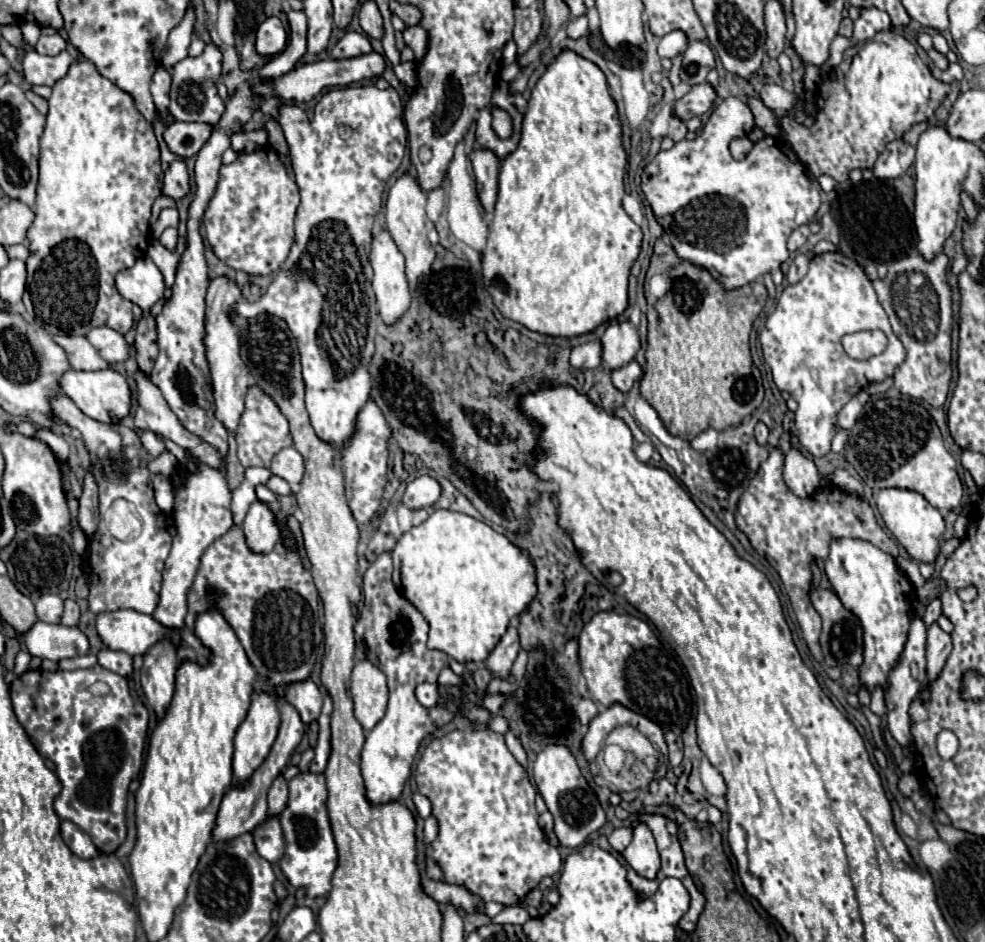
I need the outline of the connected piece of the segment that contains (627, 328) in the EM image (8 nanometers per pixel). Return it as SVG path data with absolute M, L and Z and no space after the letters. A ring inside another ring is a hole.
M612 319L600 341L604 347L602 367L606 371L612 371L632 361L636 351L640 349L640 333L632 321Z

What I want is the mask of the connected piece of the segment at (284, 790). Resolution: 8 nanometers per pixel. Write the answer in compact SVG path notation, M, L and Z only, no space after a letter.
M278 775L268 791L268 819L278 817L286 809L286 803L288 803L288 783L282 775Z

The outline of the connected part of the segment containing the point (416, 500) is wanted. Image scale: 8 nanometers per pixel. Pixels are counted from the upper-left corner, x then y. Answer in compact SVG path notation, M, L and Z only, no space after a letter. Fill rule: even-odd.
M422 475L406 487L402 505L412 511L418 511L418 509L426 509L426 507L434 505L438 501L438 497L440 497L440 485L432 477Z

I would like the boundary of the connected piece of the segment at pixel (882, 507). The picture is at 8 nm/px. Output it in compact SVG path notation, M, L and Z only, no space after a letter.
M880 489L874 493L876 507L888 527L888 531L898 539L898 543L908 551L914 561L934 563L940 551L940 541L946 531L944 519L936 507L932 507L918 491L910 489Z

